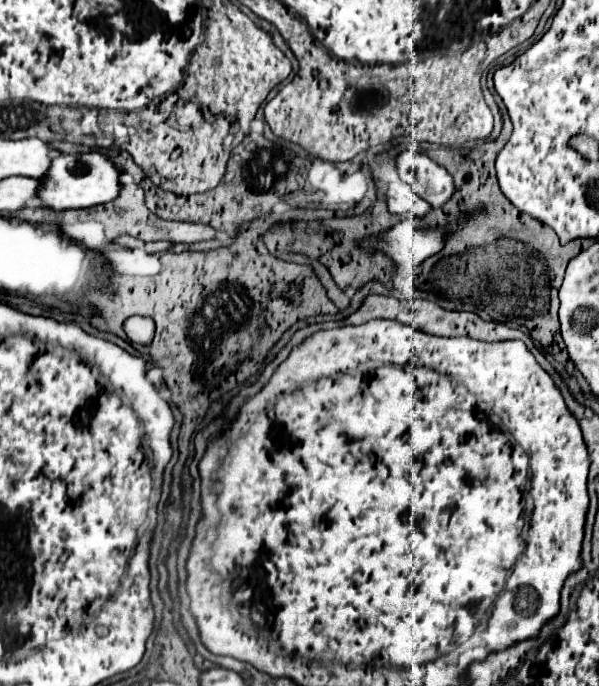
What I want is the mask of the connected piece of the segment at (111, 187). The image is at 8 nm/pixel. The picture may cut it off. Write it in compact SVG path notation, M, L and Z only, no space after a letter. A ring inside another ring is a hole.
M98 151L90 153L78 153L78 155L60 155L52 159L52 167L42 179L42 191L38 191L38 197L42 203L50 209L88 209L94 205L104 205L114 199L118 199L122 183L120 177L122 169L108 159L106 155Z

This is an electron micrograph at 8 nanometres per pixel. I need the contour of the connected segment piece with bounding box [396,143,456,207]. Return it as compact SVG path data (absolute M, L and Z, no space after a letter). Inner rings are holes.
M410 143L408 149L396 157L396 167L400 179L432 207L444 207L456 193L452 175L428 159L428 155L422 153L416 143Z

